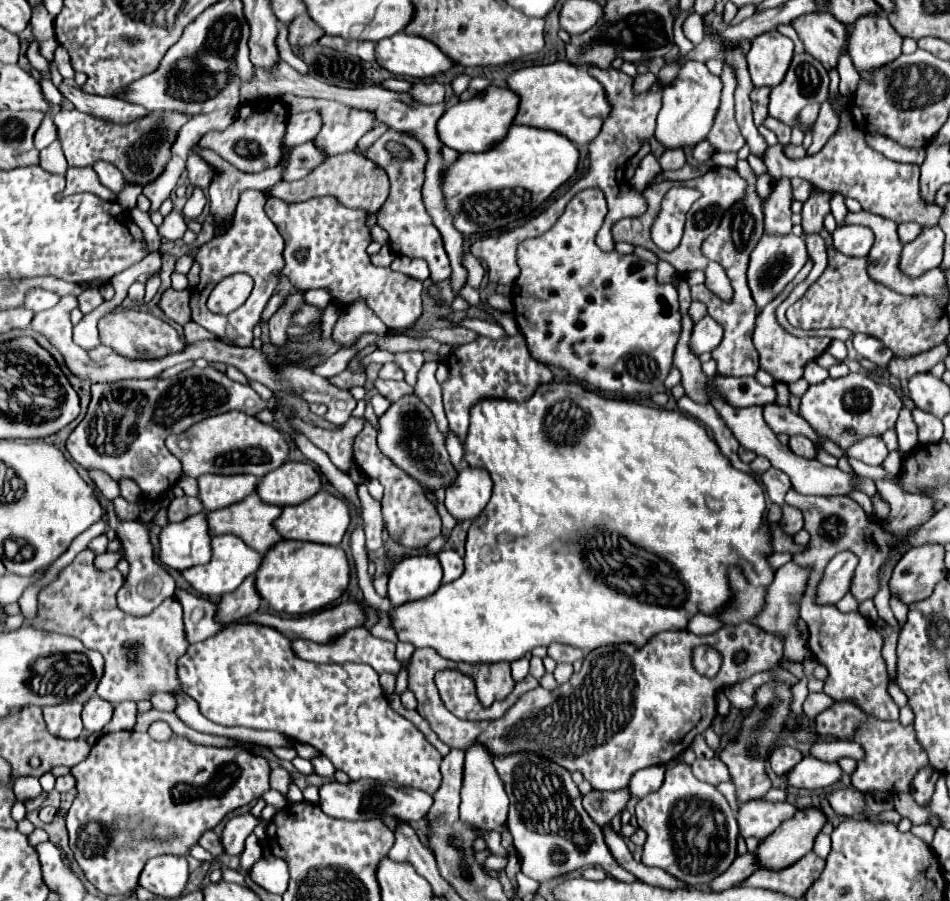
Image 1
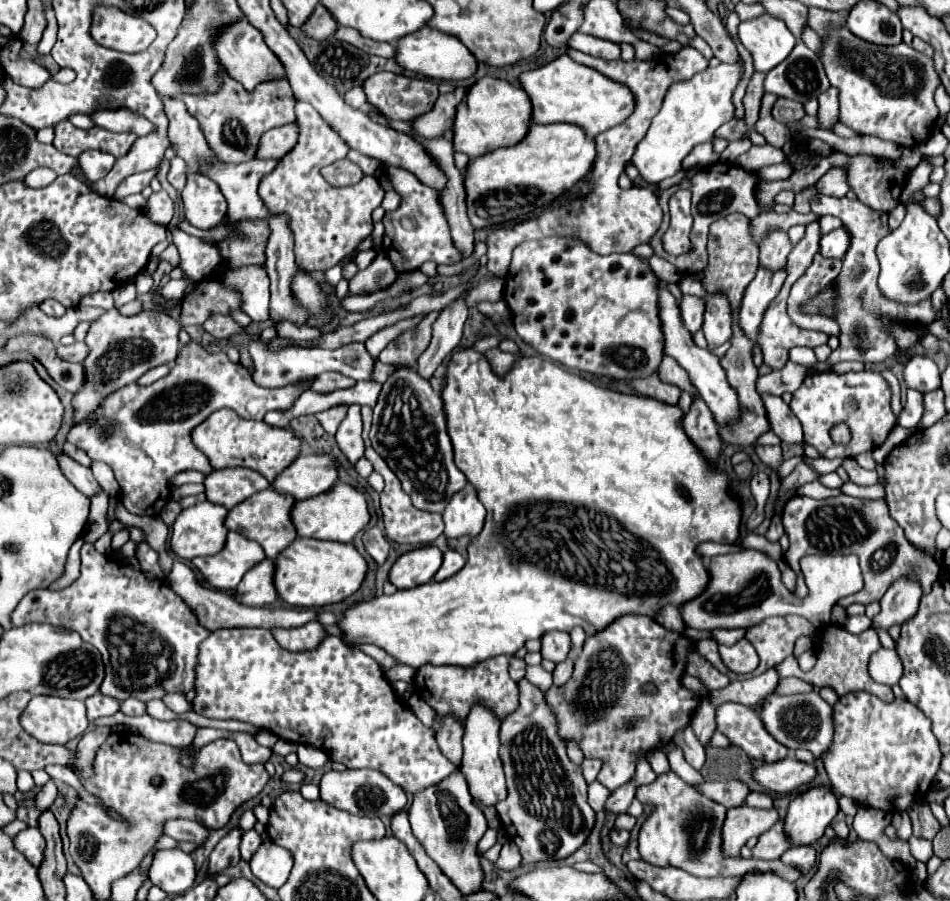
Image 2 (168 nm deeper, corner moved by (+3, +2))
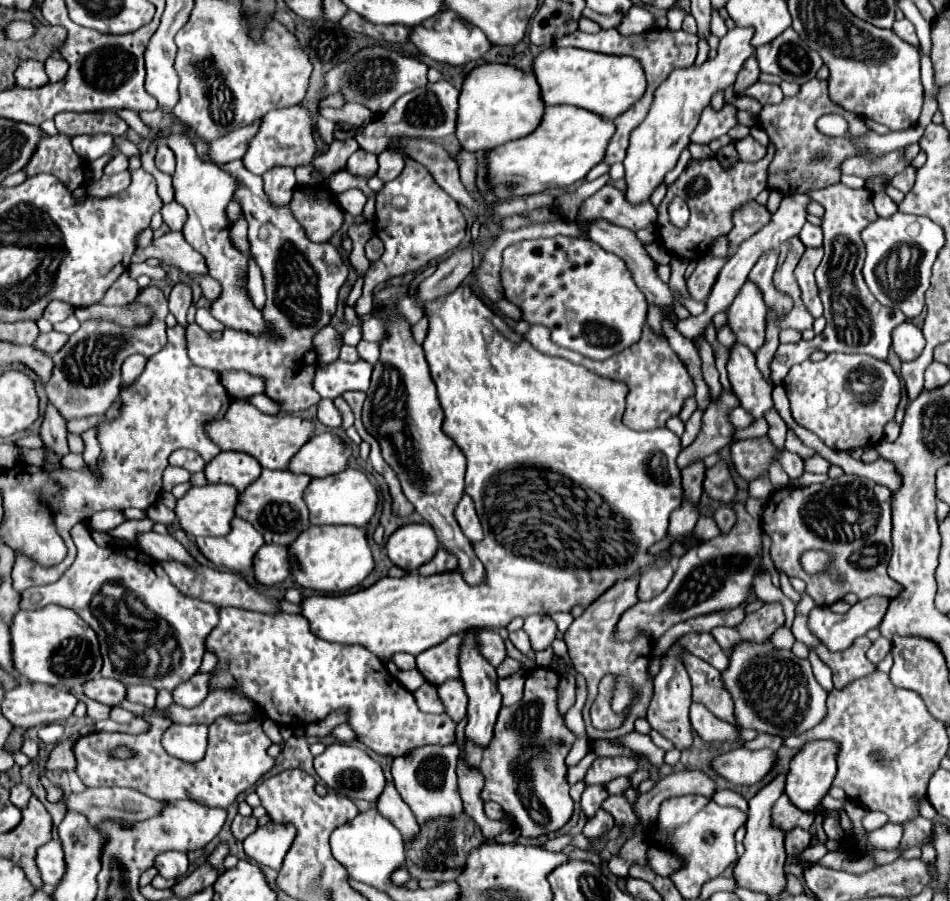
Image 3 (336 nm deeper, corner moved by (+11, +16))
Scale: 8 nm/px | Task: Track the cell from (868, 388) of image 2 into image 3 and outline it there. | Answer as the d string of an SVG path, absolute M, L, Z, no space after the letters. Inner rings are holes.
M831 352L821 362L805 360L789 370L789 374L783 380L783 386L787 390L795 422L813 432L815 436L819 436L825 442L825 446L843 452L879 444L885 436L885 424L895 418L895 410L901 400L899 376L887 362L879 362L867 354ZM857 368L877 372L881 384L875 394L861 396L849 388L849 380ZM799 384L801 384L801 398L799 398Z

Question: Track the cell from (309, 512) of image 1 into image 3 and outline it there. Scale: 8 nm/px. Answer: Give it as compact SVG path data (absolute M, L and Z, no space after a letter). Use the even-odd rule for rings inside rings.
M349 468L341 474L313 478L305 490L305 502L311 512L311 524L351 524L351 526L365 526L375 510L377 510L377 488L369 482L369 478L355 468Z

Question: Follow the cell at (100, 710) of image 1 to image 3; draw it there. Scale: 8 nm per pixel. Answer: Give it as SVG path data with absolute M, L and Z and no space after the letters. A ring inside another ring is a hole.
M93 678L83 684L85 696L105 704L105 706L117 706L125 700L127 686L113 678Z

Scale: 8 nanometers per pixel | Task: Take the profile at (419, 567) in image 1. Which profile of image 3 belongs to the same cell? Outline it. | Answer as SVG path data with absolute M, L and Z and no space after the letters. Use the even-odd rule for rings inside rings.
M405 524L387 540L389 558L403 570L417 570L435 556L437 548L439 544L429 524Z

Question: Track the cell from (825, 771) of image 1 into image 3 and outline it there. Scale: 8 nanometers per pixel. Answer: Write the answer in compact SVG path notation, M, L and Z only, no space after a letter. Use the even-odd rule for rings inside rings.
M735 748L717 756L711 762L711 768L735 786L751 786L757 784L775 764L777 756L773 750L755 750L749 752L745 748Z

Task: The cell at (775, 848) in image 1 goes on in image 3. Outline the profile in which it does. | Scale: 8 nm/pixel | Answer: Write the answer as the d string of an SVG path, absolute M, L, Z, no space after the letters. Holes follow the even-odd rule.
M809 740L793 756L791 768L787 774L785 792L793 800L793 804L797 804L797 808L805 808L813 812L821 804L821 798L829 792L831 782L837 772L837 754L839 754L839 746L835 740Z

